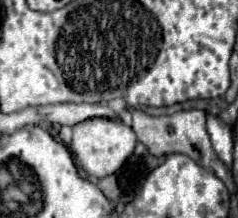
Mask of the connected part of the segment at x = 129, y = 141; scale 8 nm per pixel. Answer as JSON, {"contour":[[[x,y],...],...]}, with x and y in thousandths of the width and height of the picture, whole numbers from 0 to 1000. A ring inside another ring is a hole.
{"contour":[[[366,546],[307,583],[307,647],[290,683],[357,794],[374,794],[399,821],[433,821],[492,794],[517,766],[517,748],[550,720],[567,665],[576,665],[576,628],[525,555]]]}

